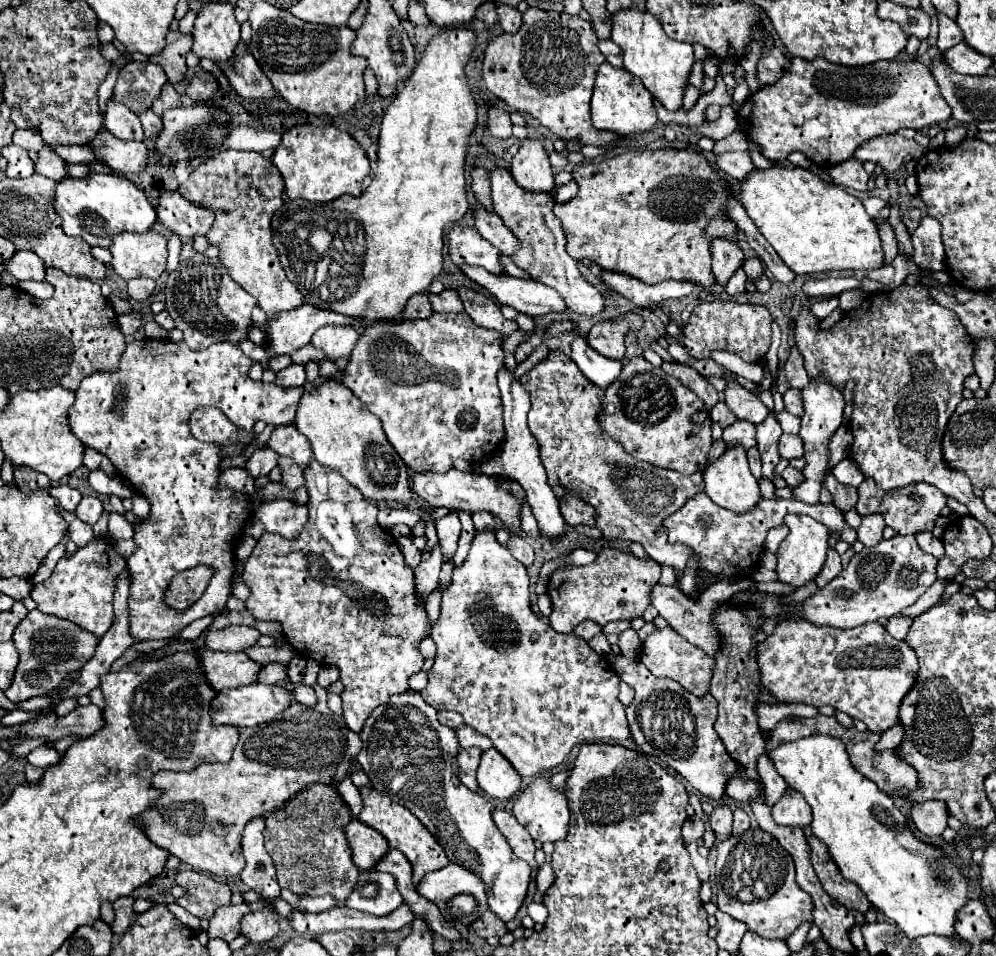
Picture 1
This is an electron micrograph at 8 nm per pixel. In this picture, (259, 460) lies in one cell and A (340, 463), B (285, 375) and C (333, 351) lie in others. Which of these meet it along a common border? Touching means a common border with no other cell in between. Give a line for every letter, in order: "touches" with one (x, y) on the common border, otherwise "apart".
A: apart
B: apart
C: apart

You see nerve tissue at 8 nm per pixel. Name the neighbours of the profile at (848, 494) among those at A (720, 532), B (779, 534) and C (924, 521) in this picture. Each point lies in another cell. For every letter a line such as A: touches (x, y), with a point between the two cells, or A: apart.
A: touches (837, 508)
B: apart
C: touches (857, 497)

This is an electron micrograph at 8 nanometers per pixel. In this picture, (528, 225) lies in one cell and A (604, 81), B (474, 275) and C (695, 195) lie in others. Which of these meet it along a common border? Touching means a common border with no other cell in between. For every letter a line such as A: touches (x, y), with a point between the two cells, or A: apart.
A: apart
B: touches (554, 289)
C: touches (564, 233)

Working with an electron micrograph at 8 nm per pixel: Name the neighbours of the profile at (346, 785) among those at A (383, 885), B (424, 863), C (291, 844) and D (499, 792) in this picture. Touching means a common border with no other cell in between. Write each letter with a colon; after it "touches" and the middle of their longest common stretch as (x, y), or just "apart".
A: apart
B: touches (361, 801)
C: touches (343, 799)
D: apart

